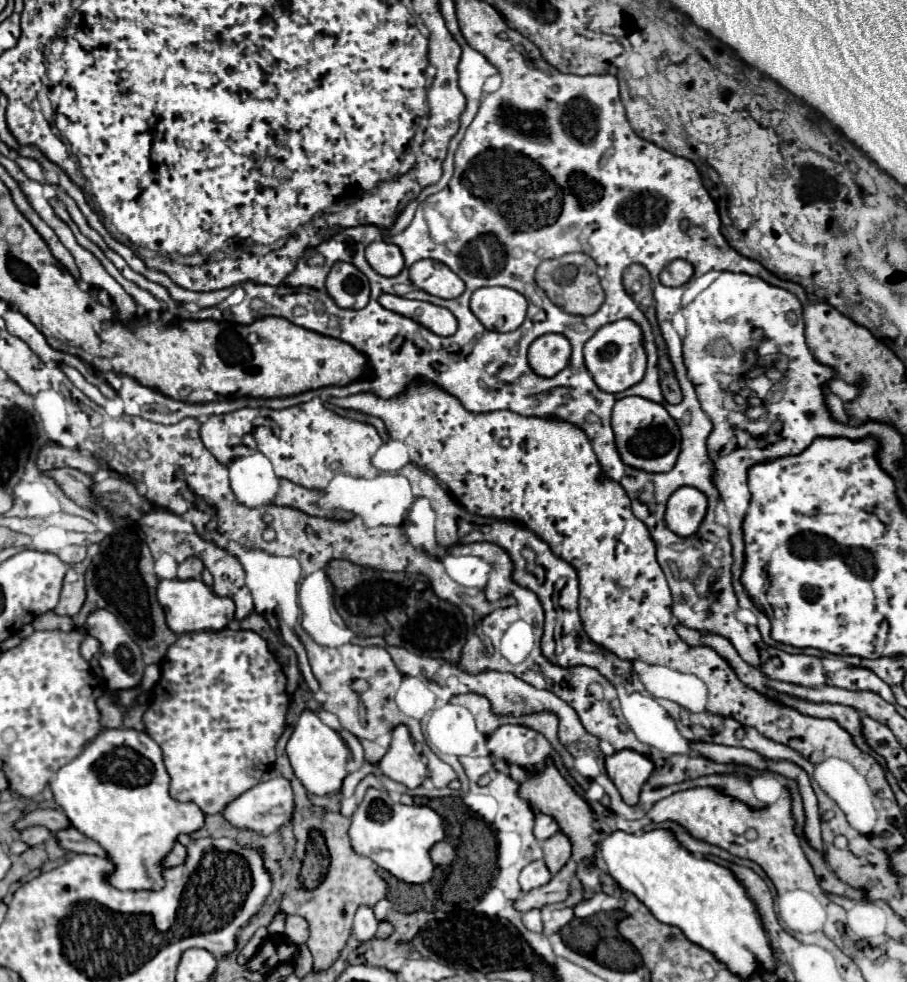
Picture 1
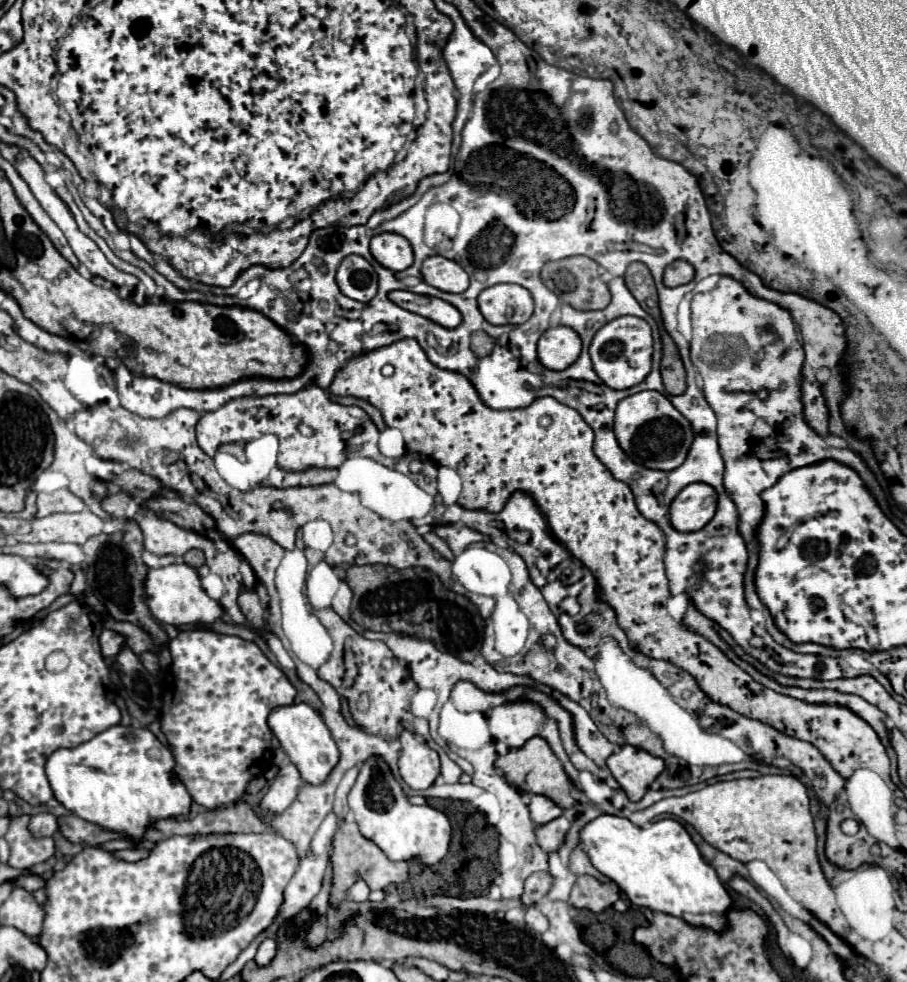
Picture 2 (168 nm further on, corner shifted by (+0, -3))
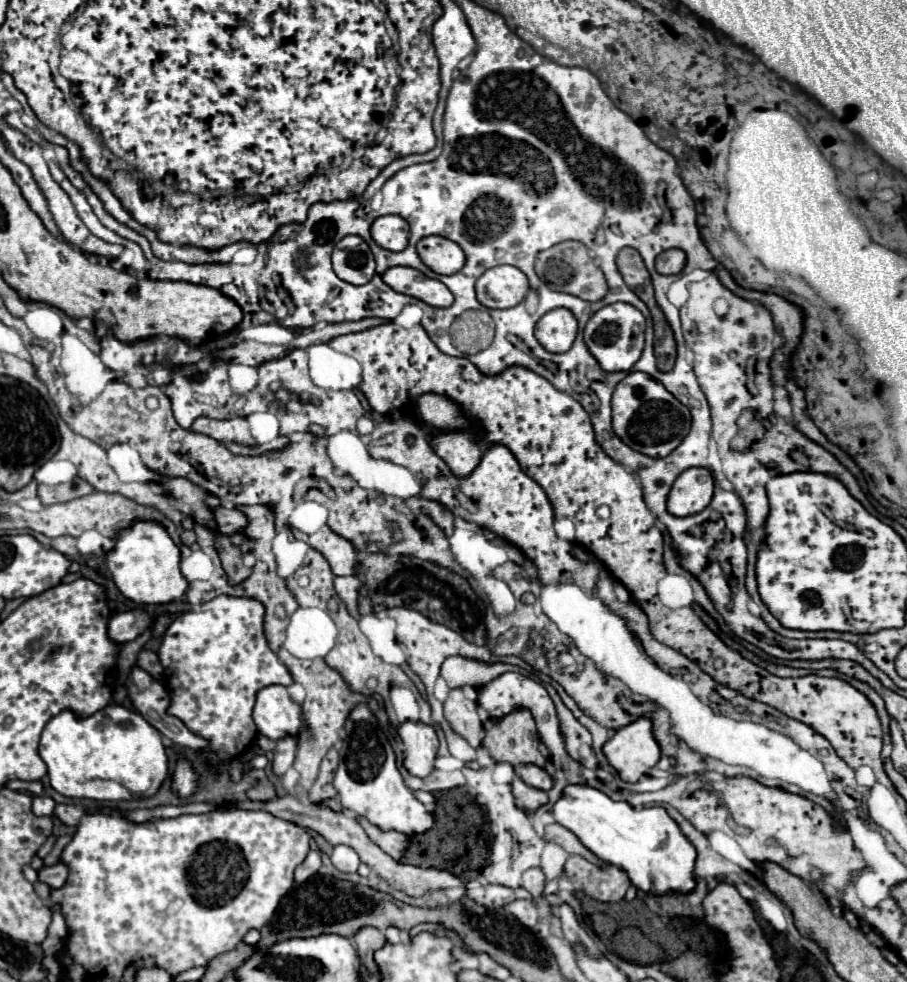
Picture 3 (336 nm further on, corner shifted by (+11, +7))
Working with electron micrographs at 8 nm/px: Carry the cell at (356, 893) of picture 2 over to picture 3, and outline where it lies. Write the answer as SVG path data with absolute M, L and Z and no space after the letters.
M336 845L334 851L332 851L332 863L336 869L340 871L348 871L348 873L354 873L360 865L360 859L358 859L358 853L348 847L348 845Z

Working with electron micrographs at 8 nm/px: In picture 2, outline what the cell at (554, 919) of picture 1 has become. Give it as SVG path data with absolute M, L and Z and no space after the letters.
M589 875L577 877L571 897L569 897L569 907L575 909L589 909L593 913L601 913L603 909L611 907L619 899L621 891L615 883L601 883Z

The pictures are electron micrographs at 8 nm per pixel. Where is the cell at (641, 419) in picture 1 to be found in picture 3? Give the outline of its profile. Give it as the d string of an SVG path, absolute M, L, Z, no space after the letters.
M628 373L614 389L612 395L612 427L614 433L632 449L650 455L670 455L690 431L690 409L682 405L666 387L646 373Z

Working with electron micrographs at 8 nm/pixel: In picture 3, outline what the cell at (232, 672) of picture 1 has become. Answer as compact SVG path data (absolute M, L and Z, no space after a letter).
M218 595L212 601L206 601L200 611L188 611L176 617L164 633L158 655L164 667L166 687L172 697L168 713L180 717L188 729L212 741L212 753L202 753L206 761L230 761L232 757L228 757L228 753L242 753L246 747L250 747L258 737L258 729L252 721L256 693L274 683L286 687L292 683L290 671L266 643L264 605L250 597Z

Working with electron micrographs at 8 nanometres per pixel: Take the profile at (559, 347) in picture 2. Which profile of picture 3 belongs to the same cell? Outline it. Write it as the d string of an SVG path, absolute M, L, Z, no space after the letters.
M558 307L542 315L536 323L536 339L550 353L564 353L572 347L578 333L578 321L566 307Z

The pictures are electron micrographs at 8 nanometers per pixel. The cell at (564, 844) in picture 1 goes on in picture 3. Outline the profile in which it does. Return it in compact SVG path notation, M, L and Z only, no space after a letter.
M518 775L512 781L512 791L514 791L514 797L516 797L516 805L522 807L522 809L532 811L532 809L538 809L538 807L548 803L548 795L542 789L526 785Z

